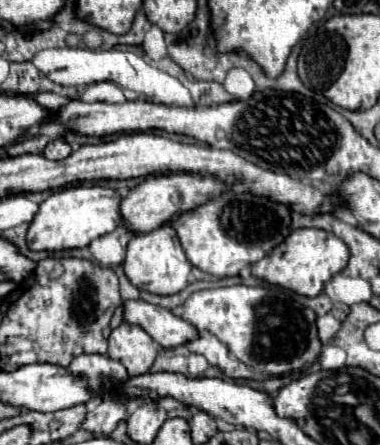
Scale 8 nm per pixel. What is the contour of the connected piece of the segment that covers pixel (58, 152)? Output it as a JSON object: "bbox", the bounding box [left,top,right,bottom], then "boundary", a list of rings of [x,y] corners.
{"bbox":[43,139,71,159],"boundary":[[[65,139],[51,141],[51,143],[45,147],[43,155],[45,155],[47,159],[65,159],[65,157],[71,155],[71,145],[69,145]]]}

